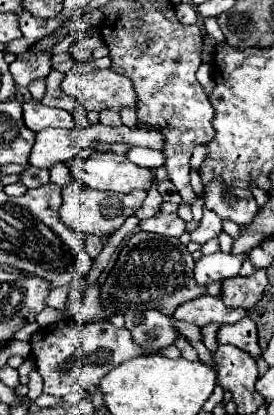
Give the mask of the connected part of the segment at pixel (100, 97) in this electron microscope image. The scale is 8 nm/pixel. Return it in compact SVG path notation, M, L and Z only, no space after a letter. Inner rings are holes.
M91 60L77 62L61 82L63 92L77 100L87 112L111 108L119 112L123 106L135 106L137 96L131 80L109 70L97 68Z

